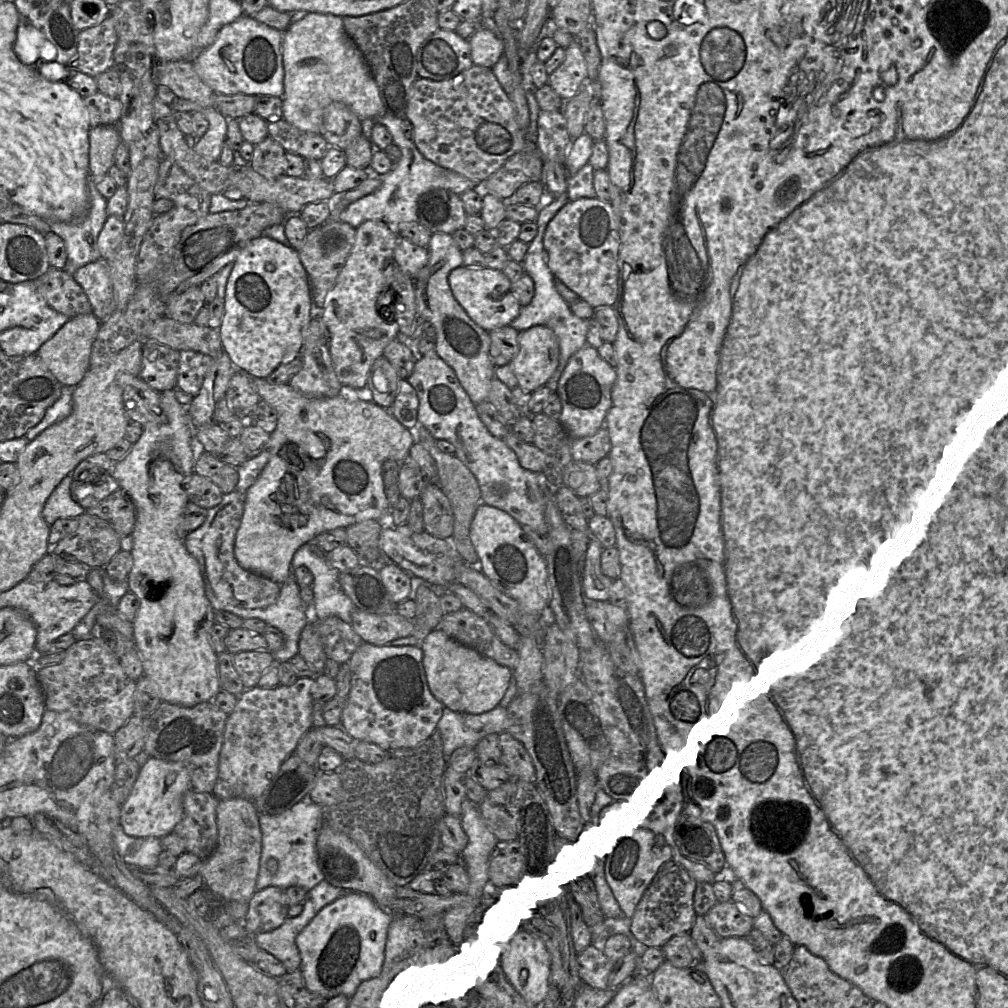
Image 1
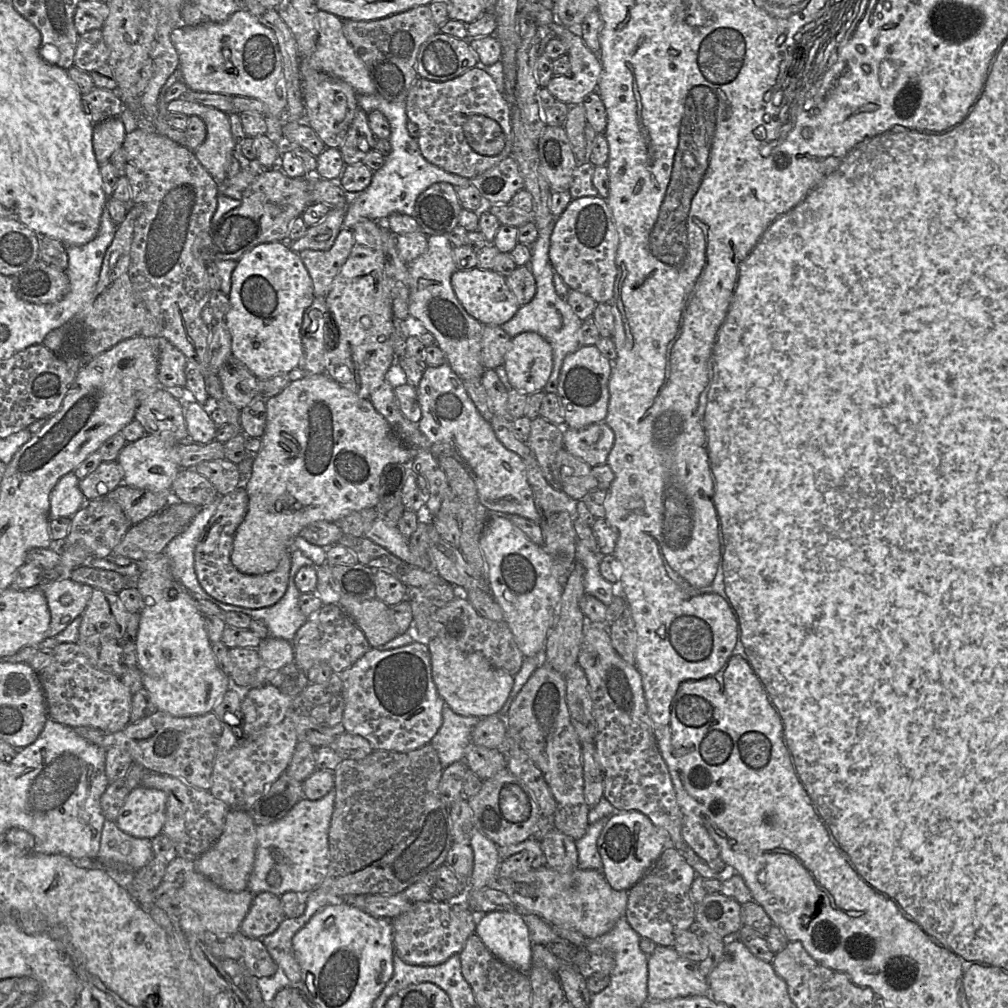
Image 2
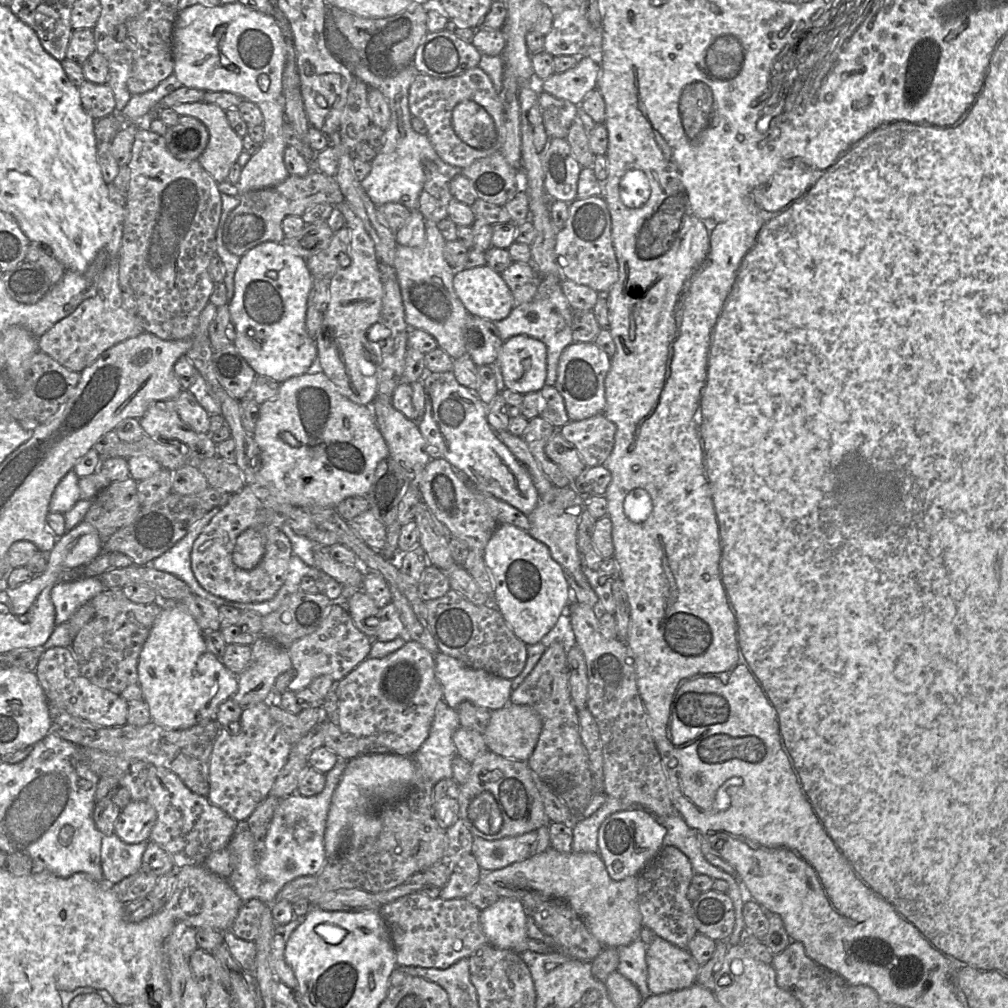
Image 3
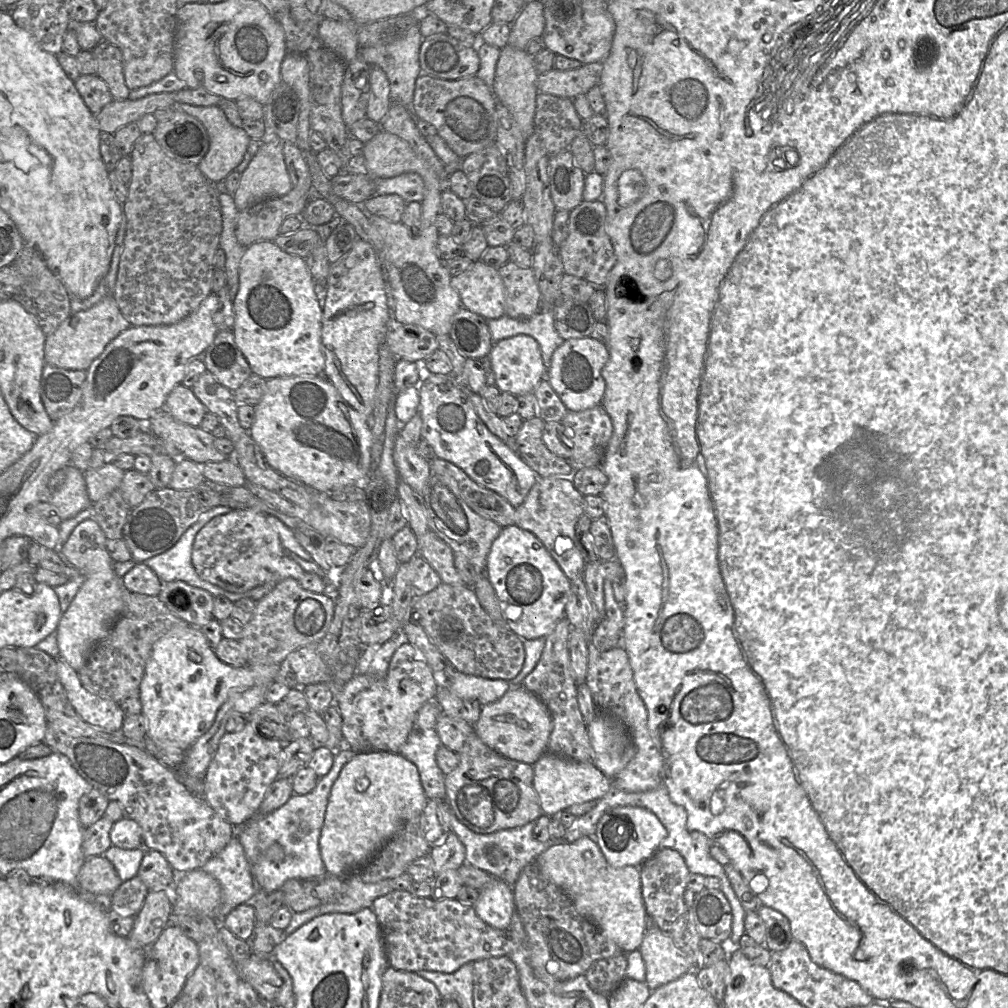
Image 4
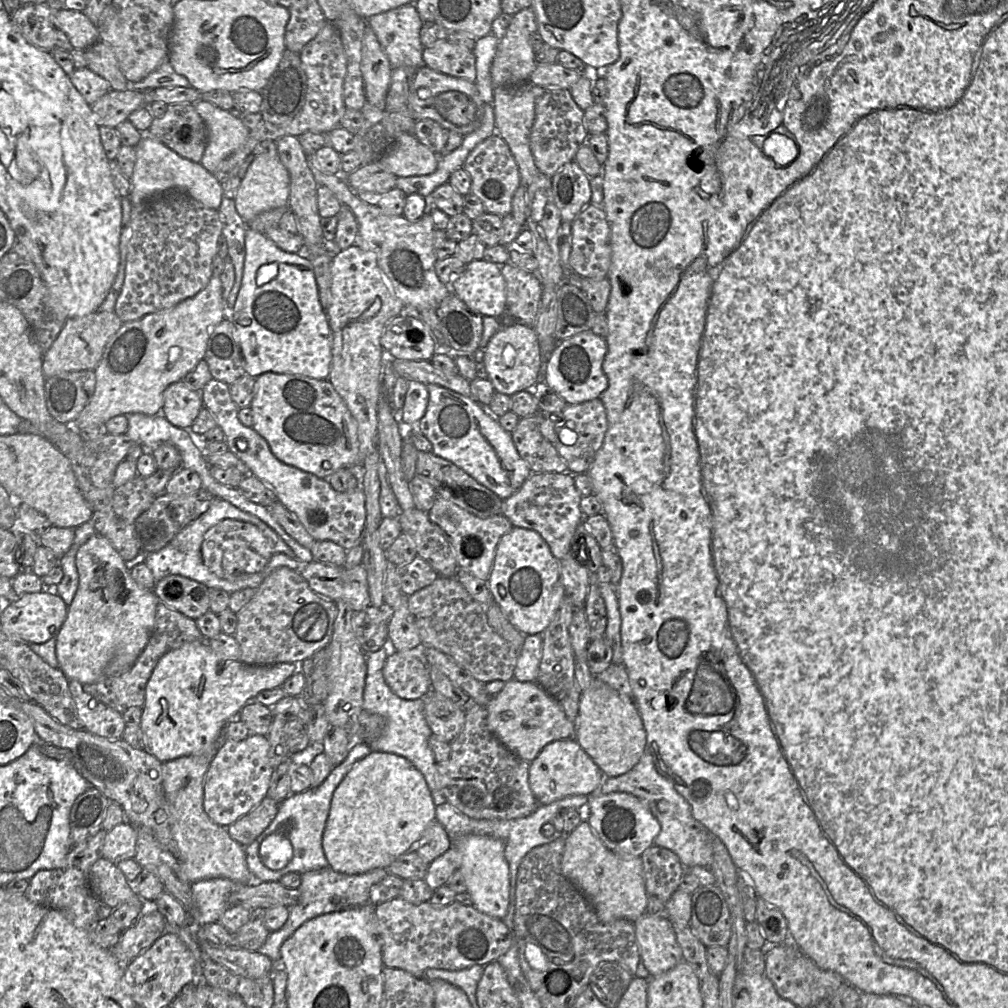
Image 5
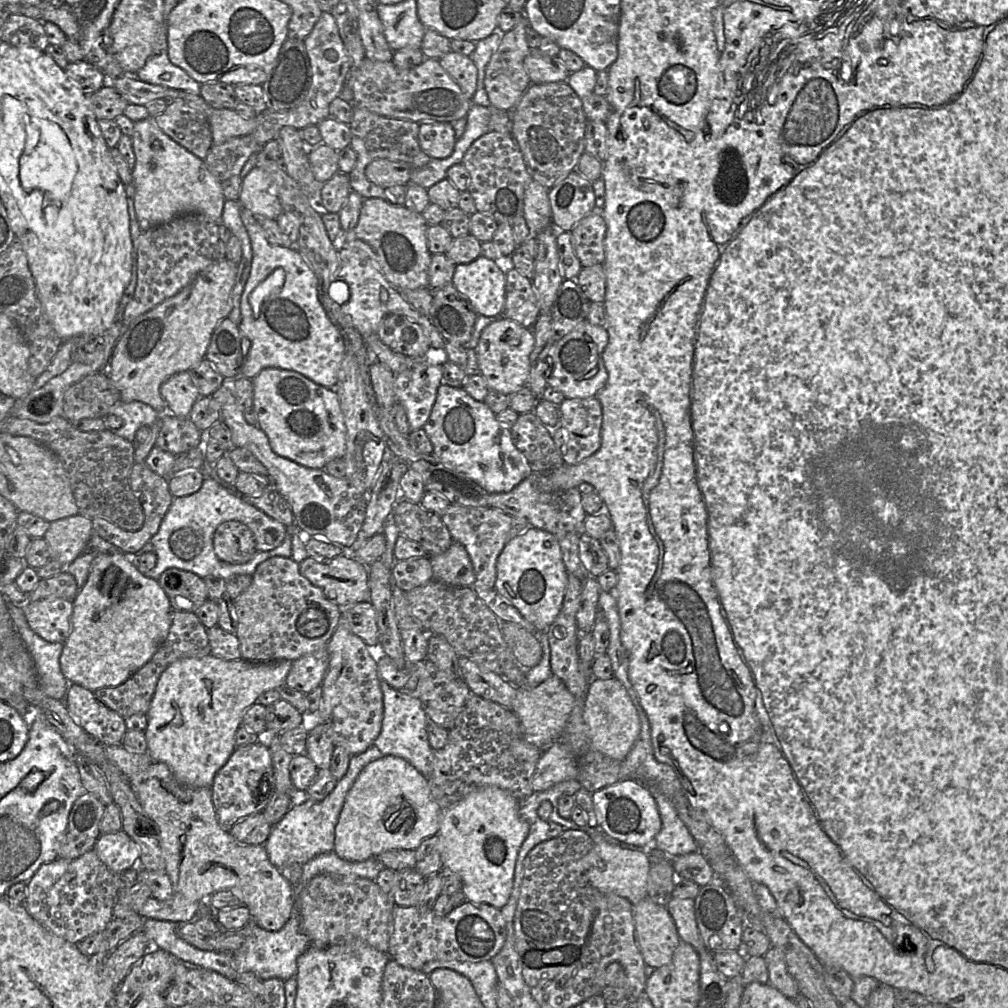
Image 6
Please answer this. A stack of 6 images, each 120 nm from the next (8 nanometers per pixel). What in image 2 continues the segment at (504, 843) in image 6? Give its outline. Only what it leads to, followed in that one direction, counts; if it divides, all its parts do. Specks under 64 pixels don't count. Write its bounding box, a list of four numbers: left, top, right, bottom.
[475,912,533,975]

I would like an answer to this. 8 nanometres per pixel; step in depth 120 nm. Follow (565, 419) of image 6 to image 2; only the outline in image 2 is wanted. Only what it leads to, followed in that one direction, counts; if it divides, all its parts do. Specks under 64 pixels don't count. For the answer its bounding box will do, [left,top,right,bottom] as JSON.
[563,422,615,468]

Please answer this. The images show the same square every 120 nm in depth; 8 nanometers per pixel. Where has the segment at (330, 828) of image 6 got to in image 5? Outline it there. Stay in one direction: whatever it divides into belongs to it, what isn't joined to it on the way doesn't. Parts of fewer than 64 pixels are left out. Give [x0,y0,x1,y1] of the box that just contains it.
[245,741,372,882]

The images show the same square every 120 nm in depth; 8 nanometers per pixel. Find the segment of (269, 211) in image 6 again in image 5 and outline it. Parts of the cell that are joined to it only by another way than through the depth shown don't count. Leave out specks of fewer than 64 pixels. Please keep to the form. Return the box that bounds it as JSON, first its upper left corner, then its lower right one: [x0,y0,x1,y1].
[234,154,290,223]

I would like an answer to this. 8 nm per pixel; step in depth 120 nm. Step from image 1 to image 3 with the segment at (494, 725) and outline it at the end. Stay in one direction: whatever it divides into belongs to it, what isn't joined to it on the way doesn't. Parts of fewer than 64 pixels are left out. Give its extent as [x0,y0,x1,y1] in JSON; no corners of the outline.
[412,700,461,784]

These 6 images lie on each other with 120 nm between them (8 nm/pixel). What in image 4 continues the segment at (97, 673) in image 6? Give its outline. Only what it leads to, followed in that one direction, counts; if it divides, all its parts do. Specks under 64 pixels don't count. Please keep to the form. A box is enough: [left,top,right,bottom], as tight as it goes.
[57,519,124,672]

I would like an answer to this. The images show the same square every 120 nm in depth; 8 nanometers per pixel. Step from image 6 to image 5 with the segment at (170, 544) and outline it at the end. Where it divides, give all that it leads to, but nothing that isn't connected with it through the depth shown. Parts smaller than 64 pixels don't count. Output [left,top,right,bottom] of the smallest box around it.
[145,498,305,594]

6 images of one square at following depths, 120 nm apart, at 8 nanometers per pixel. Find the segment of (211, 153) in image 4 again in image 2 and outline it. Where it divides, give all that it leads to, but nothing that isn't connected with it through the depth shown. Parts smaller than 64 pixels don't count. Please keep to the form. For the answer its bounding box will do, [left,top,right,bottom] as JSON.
[166,99,236,184]

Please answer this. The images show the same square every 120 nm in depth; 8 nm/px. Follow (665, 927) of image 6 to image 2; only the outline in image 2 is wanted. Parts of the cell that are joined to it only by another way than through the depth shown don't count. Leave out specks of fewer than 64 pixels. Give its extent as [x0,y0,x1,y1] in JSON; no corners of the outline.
[648,945,708,1000]

